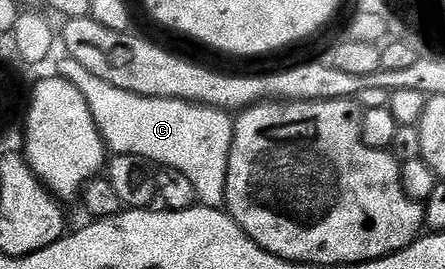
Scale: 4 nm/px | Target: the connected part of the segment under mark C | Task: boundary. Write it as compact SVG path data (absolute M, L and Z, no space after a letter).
M67 56L56 69L57 76L72 82L84 95L88 107L92 111L92 119L102 136L107 150L117 155L127 153L133 157L143 157L144 160L158 167L184 171L188 179L196 187L196 195L201 204L210 209L221 209L226 203L226 184L228 183L228 159L234 138L235 118L222 109L214 109L211 105L197 105L194 101L181 101L171 97L145 97L132 91L120 91L120 87L112 87L112 83L104 83L92 71L87 71L76 59Z

